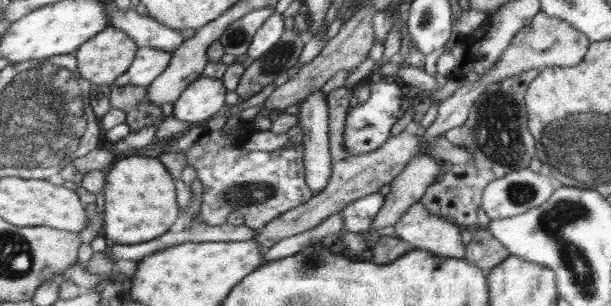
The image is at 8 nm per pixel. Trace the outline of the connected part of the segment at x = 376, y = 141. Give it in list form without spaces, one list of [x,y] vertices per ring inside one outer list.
[[[377,77],[371,81],[371,97],[358,107],[347,111],[344,129],[345,150],[351,154],[363,154],[379,149],[381,144],[391,137],[391,128],[401,117],[402,95],[406,92],[404,85],[392,79]]]

